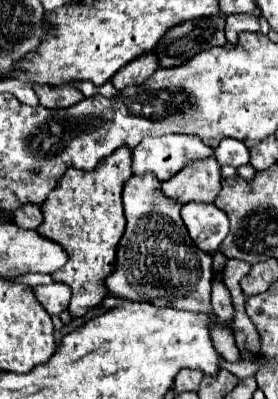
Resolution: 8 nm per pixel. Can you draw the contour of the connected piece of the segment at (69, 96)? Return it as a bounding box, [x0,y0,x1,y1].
[32,85,84,109]

